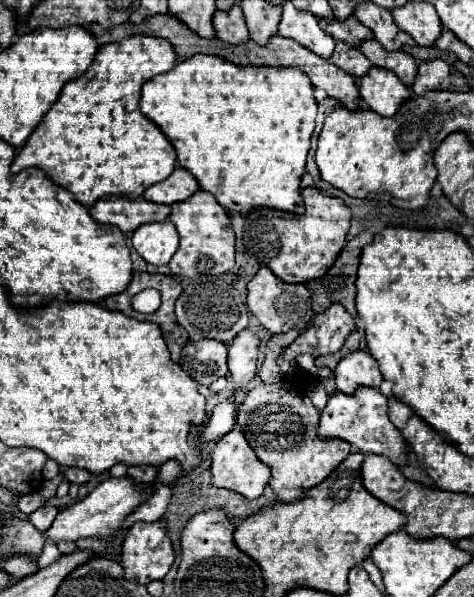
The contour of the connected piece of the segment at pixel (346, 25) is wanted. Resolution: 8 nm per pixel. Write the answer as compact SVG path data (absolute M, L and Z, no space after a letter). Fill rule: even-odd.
M348 18L346 22L338 22L338 20L320 20L322 30L326 30L326 34L330 34L334 40L340 40L352 48L358 48L364 40L372 40L372 30L366 30L366 26L362 26L356 18Z

